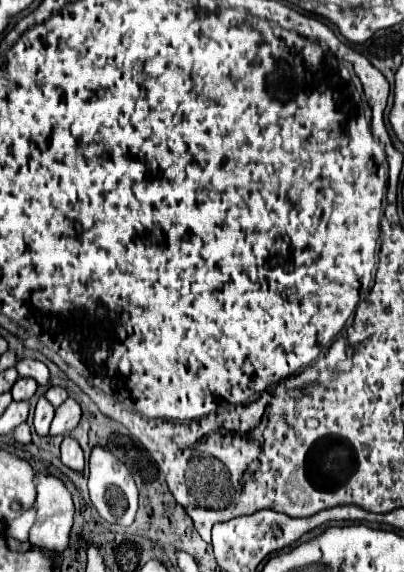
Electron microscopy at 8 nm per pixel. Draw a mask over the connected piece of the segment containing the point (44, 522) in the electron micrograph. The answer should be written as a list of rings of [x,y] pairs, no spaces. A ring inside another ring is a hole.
[[[39,475],[39,485],[37,485],[37,501],[35,501],[35,509],[37,509],[37,519],[29,531],[29,543],[33,547],[39,547],[47,553],[59,555],[69,547],[69,533],[73,527],[73,499],[71,493],[67,491],[67,487],[53,475]]]

